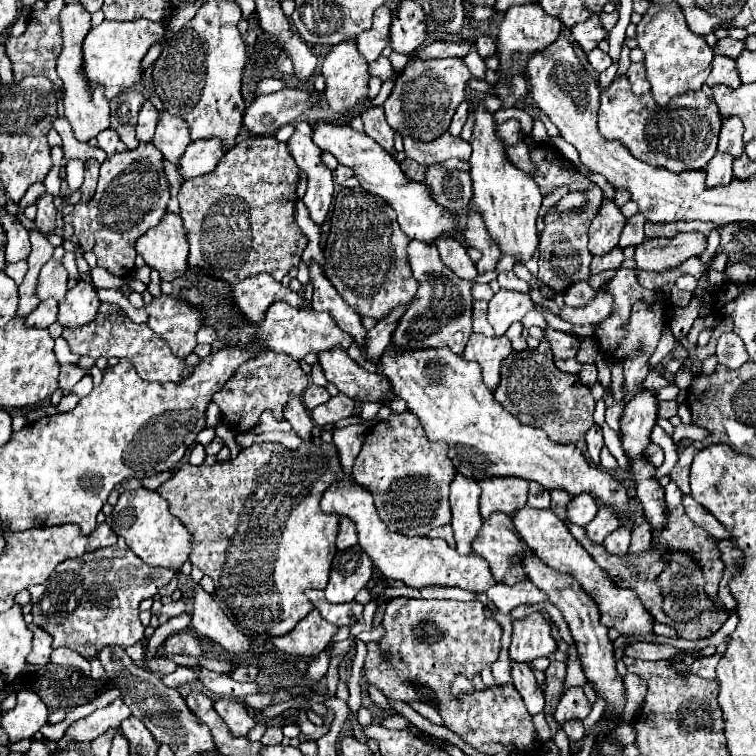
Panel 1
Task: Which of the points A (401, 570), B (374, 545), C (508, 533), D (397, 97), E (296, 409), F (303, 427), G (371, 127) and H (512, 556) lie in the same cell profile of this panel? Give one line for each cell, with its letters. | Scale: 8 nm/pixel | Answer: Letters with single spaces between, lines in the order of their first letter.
A B
C H
D
E F
G

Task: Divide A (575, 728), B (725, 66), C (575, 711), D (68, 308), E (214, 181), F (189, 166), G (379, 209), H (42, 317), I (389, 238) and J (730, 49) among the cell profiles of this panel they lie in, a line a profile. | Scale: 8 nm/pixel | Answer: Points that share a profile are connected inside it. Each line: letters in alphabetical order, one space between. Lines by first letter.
A
B
C
D
E
F
G I
H
J

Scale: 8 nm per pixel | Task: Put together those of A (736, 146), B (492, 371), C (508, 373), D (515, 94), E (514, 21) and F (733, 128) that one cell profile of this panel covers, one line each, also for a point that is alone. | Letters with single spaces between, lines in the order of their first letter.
A F
B
C
D E

